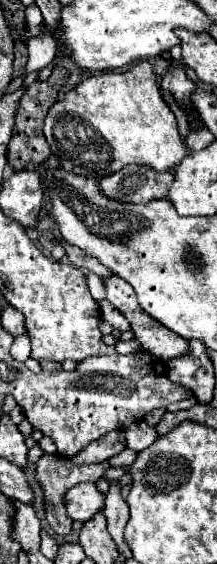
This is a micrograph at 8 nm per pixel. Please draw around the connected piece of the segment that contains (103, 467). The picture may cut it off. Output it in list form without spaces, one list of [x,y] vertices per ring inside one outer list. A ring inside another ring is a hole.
[[[44,454],[36,462],[36,480],[42,484],[44,496],[46,496],[46,520],[54,528],[56,534],[66,536],[72,530],[70,516],[66,516],[66,502],[64,502],[66,492],[72,486],[80,484],[80,482],[98,482],[108,468],[110,468],[110,460],[102,460],[102,462],[96,462],[96,464],[82,464],[82,466],[78,466],[78,464],[74,464],[70,458],[62,456],[62,454]]]

